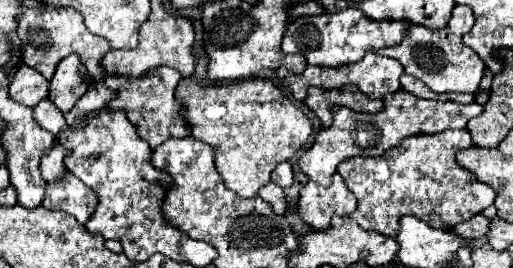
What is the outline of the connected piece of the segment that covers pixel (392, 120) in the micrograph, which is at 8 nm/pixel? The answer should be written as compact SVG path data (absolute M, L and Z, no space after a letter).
M397 92L385 100L385 110L377 114L359 114L343 106L333 108L333 124L323 128L315 144L303 152L299 166L309 176L309 180L329 186L331 176L337 172L337 166L353 156L383 156L389 148L397 146L403 138L415 134L439 134L443 130L461 130L467 122L483 112L483 106L473 104L457 104L457 102L437 102L437 100L423 100L409 92Z

